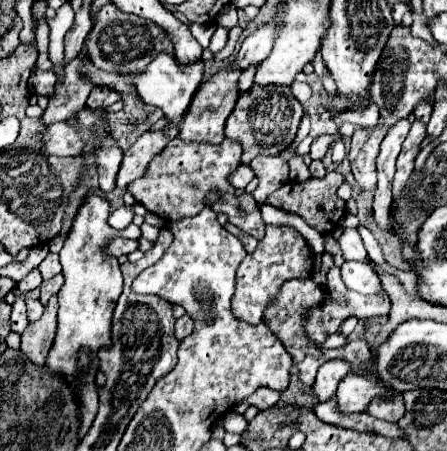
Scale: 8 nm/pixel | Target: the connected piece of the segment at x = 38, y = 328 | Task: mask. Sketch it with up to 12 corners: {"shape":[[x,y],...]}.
{"shape":[[58,298],[30,322],[20,350],[42,366],[56,334]]}

